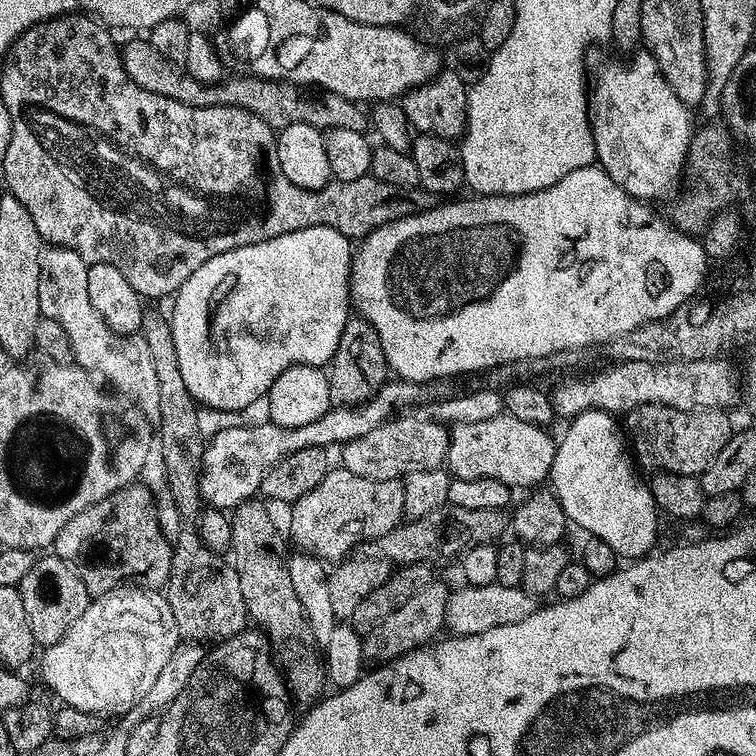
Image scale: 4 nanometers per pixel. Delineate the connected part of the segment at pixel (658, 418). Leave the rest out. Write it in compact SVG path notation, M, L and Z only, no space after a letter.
M643 404L635 408L633 412L627 413L626 416L628 420L626 432L630 437L631 451L641 469L654 468L653 470L659 470L661 473L699 477L700 473L706 470L706 466L710 466L714 458L718 458L722 446L726 446L726 442L734 434L732 420L728 415L727 411L719 408L700 408L697 412L687 412L665 404Z

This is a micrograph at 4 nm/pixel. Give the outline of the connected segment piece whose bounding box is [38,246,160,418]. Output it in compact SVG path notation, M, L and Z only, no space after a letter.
M52 246L41 255L38 274L40 315L54 318L54 322L66 330L70 337L72 359L79 367L99 378L119 395L128 396L136 407L144 411L145 416L155 417L159 413L160 403L158 378L154 374L154 358L150 358L150 346L146 346L146 338L142 334L123 336L106 326L102 314L98 314L98 310L94 310L94 305L90 303L90 294L86 290L88 265L69 248Z

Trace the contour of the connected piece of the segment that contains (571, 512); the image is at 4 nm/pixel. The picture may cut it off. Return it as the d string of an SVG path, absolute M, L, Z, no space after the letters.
M586 410L567 421L568 429L564 437L559 437L550 473L551 491L560 504L561 513L566 514L580 528L585 528L588 536L597 536L614 550L618 558L631 562L651 553L656 544L656 516L658 509L652 496L651 487L636 477L637 465L630 455L625 433L616 425L617 417L611 412Z

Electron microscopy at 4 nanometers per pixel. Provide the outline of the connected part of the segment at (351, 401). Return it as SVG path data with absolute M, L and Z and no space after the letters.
M353 315L342 330L342 338L338 342L338 350L332 363L327 365L328 393L333 405L341 408L355 408L364 404L390 379L390 366L386 362L386 354L382 350L382 342L378 338L378 330L370 326L363 316Z

